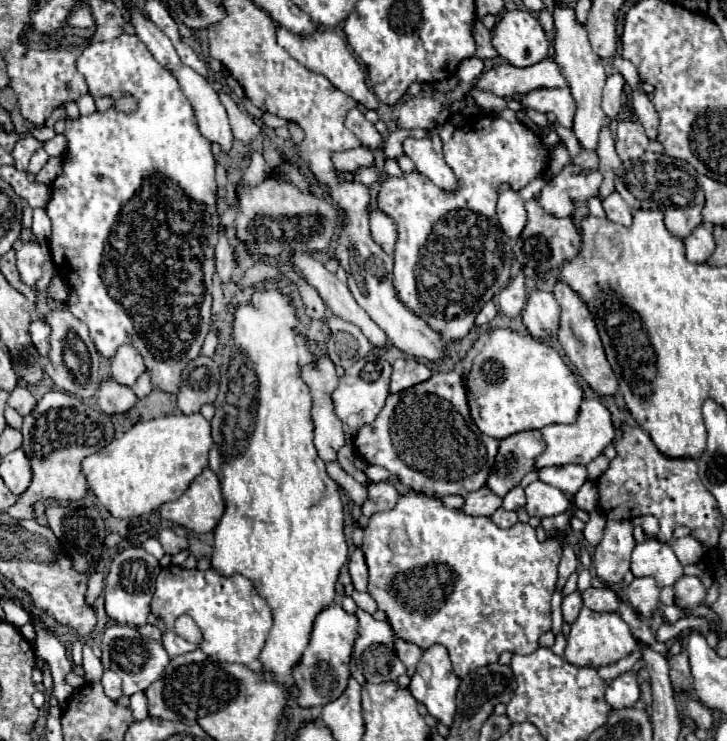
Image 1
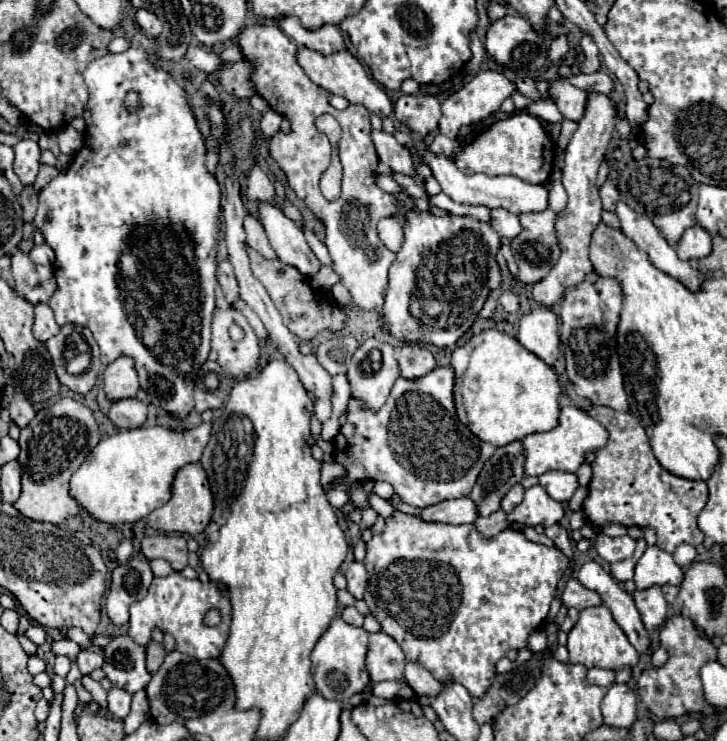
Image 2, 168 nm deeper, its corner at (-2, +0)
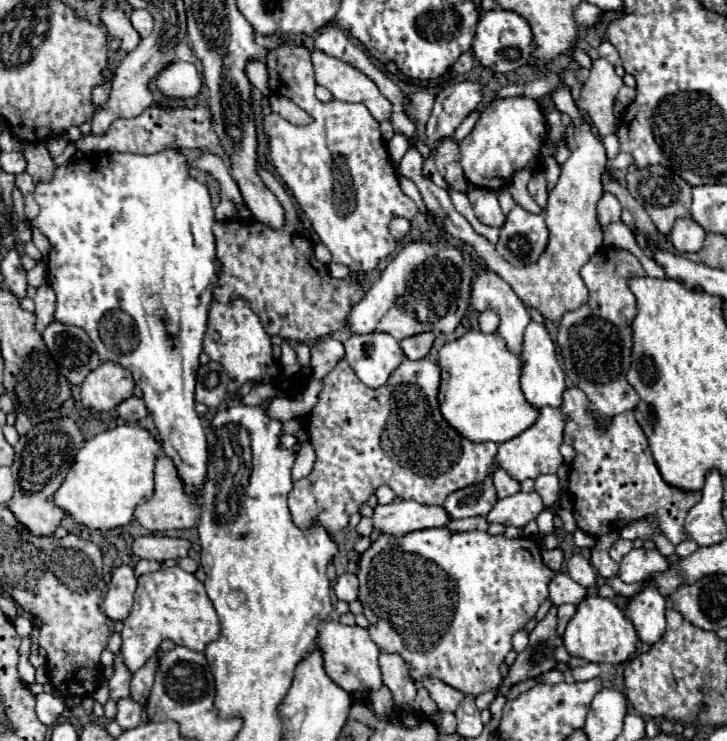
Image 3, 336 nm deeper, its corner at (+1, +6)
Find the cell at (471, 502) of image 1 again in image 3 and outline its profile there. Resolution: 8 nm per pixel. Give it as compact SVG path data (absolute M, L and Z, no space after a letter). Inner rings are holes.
M395 500L377 506L373 514L373 528L389 536L405 536L423 528L447 526L449 516L441 506L423 506L415 500Z

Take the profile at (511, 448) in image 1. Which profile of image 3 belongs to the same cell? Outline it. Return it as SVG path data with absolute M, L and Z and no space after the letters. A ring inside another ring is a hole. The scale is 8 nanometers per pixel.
M491 474L485 482L461 488L447 496L443 502L443 510L449 514L451 520L457 518L469 518L469 516L487 516L493 504L497 502L497 492L493 488Z

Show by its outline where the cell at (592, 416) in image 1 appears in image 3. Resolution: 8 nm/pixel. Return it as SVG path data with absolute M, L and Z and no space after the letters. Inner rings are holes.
M551 406L541 408L535 424L531 424L519 436L499 444L499 452L495 458L499 468L503 468L517 482L523 482L525 478L535 480L541 474L555 474L557 468L563 464L563 456L559 452L559 446L563 442L563 426L565 426L565 418L561 416L559 408L551 408Z

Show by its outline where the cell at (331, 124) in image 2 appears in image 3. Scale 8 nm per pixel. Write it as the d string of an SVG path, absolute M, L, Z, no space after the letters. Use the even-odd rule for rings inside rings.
M269 96L269 100L271 100L271 108L273 108L273 112L277 112L279 116L283 116L285 120L289 120L291 124L305 124L305 122L309 122L309 116L299 108L299 106L295 106L289 98L285 98L285 96Z

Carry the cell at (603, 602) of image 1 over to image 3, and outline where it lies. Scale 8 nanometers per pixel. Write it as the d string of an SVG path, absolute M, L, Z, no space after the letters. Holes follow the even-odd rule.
M559 572L549 582L549 598L555 606L565 604L565 602L579 604L585 598L585 588L581 584L577 584L575 580L571 580L569 574Z

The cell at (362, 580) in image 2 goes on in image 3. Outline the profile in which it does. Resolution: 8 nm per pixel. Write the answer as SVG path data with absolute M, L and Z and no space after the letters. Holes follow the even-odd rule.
M343 574L335 582L335 594L339 600L345 600L345 602L357 600L357 590L359 590L359 584L355 574Z

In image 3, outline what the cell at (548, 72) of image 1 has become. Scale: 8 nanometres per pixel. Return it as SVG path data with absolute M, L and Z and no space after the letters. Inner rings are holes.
M459 82L441 90L427 120L427 138L439 142L453 136L455 128L477 108L483 90L477 82Z

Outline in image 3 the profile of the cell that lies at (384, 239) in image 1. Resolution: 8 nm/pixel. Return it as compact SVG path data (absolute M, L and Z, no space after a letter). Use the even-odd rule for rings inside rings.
M393 218L389 224L389 230L397 240L401 240L409 232L409 228L411 228L411 222L405 218Z

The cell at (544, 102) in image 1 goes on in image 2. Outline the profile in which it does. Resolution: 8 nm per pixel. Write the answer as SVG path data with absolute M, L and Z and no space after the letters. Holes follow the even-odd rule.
M554 78L548 86L548 96L554 100L554 104L558 106L560 114L564 118L572 118L578 120L584 114L584 104L586 104L586 92L572 86L570 82L562 80L562 78Z

